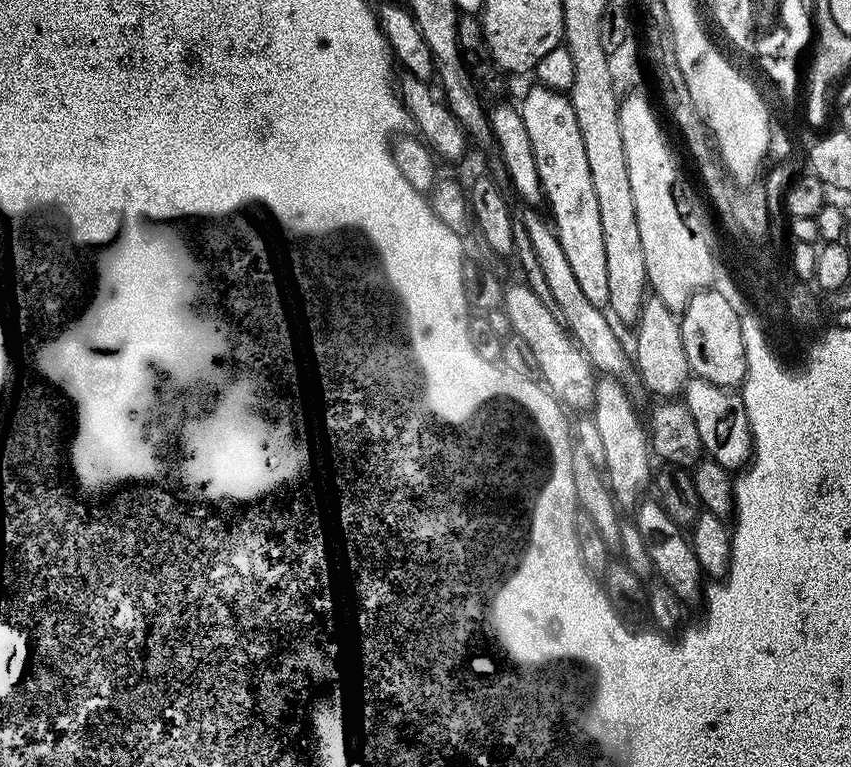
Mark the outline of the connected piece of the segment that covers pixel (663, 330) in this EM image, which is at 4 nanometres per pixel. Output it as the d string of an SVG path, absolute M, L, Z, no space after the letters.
M654 294L645 299L640 317L634 325L636 352L634 348L634 372L641 385L648 388L656 398L676 398L684 391L690 379L686 349L682 346L682 334L677 313L670 310L662 298Z

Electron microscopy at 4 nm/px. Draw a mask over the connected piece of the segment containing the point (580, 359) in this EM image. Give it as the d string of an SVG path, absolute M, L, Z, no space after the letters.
M526 282L508 284L504 288L503 309L506 318L510 318L513 333L526 346L532 355L535 371L540 372L539 379L543 381L549 392L560 401L561 405L572 408L591 409L596 398L597 373L592 363L584 357L580 347L568 334L567 328L558 319L557 313L550 307L544 296L534 294L534 290Z

